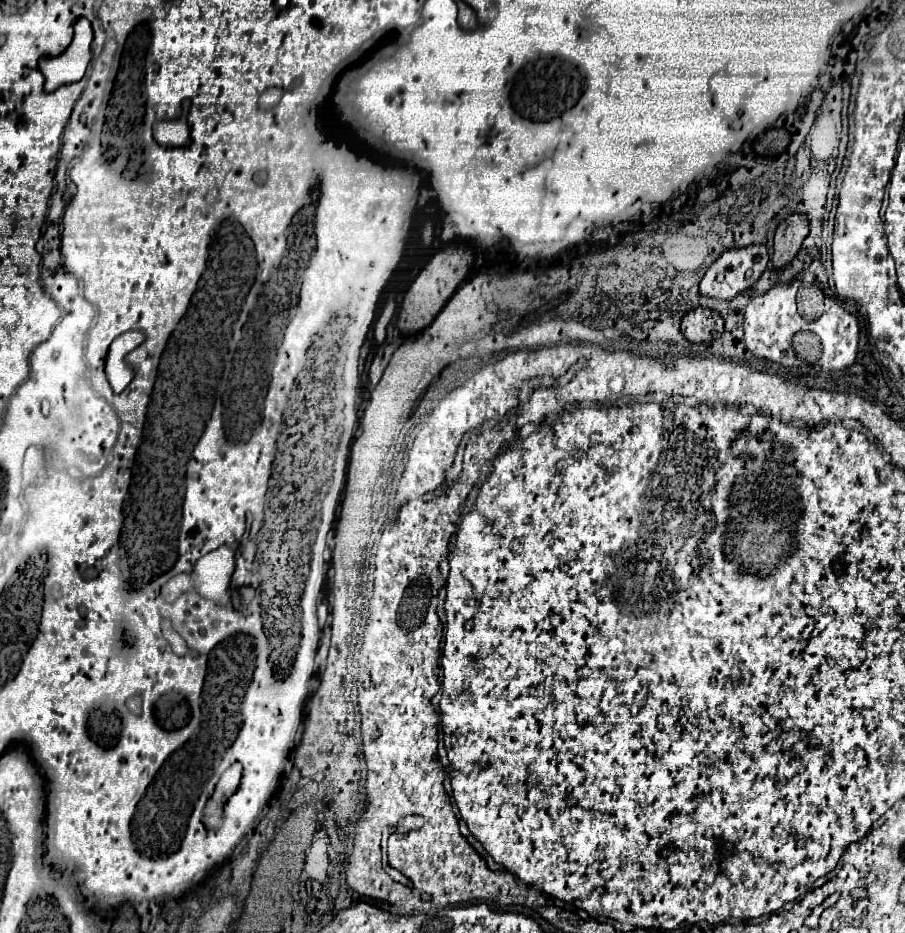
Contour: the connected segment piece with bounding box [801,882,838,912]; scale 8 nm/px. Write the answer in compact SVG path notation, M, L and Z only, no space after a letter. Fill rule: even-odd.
M827 882L824 885L822 885L821 887L818 887L814 890L808 891L805 894L804 899L802 899L801 903L811 903L811 912L812 912L812 910L815 907L817 907L818 905L823 903L823 901L828 896L830 896L831 894L833 894L836 891L838 891L836 888L836 883L831 884L831 883ZM832 885L834 885L833 888L832 888Z

